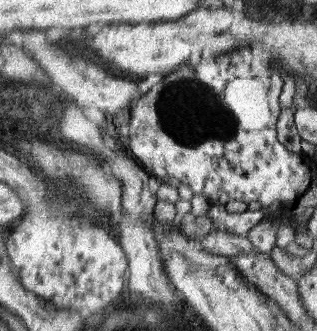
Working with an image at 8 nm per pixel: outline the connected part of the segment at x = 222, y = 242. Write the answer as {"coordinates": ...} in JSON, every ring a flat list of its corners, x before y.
{"coordinates":[[212,231,199,239,204,249,211,254,231,257,236,254,258,254,255,245,246,237,246,235,235,235,227,231]]}

